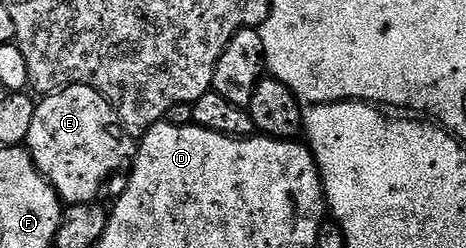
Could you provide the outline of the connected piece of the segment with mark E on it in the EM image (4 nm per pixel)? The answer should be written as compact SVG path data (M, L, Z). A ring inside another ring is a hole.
M68 85L58 93L47 94L37 104L26 148L41 175L55 187L61 202L68 205L91 205L99 202L100 192L107 187L108 181L114 180L119 173L127 174L134 160L134 141L121 125L120 114L98 90L85 85Z

